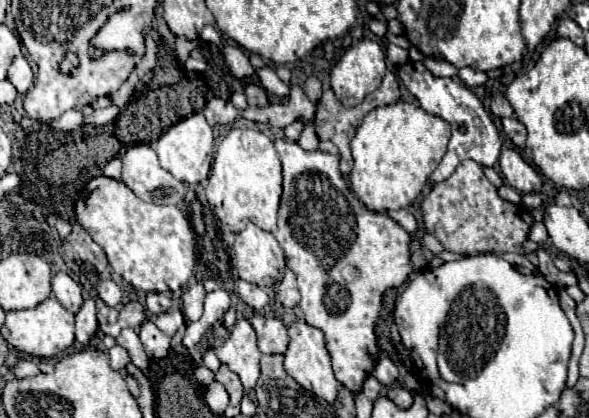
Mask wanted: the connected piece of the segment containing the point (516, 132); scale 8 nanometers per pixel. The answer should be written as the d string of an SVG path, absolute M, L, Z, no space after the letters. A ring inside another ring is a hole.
M515 116L502 118L503 131L509 135L509 139L517 145L523 147L525 139L527 139L527 129L523 123L519 123Z

